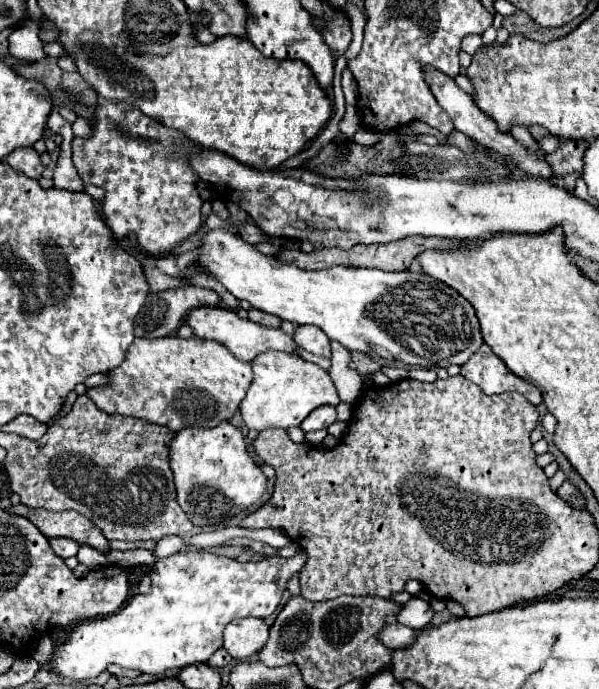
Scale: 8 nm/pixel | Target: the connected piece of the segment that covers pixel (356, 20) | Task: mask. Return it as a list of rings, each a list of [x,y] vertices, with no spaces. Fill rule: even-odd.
[[[347,3],[345,11],[347,11],[347,15],[349,15],[351,31],[353,31],[353,43],[351,43],[349,49],[345,51],[345,57],[347,57],[347,59],[353,59],[353,57],[359,55],[359,51],[361,51],[361,45],[363,45],[363,29],[365,29],[367,17],[365,17],[365,13],[363,13],[355,3]]]

